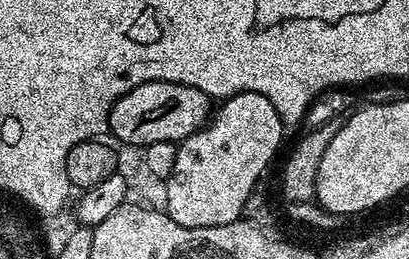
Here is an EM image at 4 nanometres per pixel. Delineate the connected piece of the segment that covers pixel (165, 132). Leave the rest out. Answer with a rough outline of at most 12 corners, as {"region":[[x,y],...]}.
{"region":[[146,82],[111,109],[125,146],[181,143],[213,100],[192,86]]}

